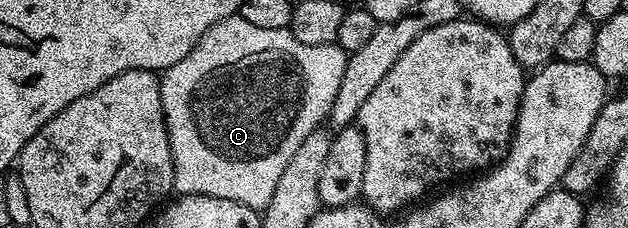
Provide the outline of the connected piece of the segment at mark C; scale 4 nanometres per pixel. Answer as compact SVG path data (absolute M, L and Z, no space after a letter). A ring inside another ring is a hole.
M233 16L214 24L194 44L194 48L178 64L174 64L169 70L163 71L160 78L160 91L162 92L162 108L164 119L168 129L170 140L170 152L174 164L173 191L177 195L201 194L202 196L218 196L222 200L234 200L238 204L246 204L251 210L260 212L264 207L269 206L274 196L274 188L278 188L278 179L282 177L282 171L294 156L298 144L310 136L310 132L321 129L322 123L327 119L330 108L334 104L334 96L338 96L338 88L342 84L342 72L346 72L348 54L340 46L311 46L301 44L294 40L291 29L279 30L278 28L258 28L255 24L249 24L239 16Z

